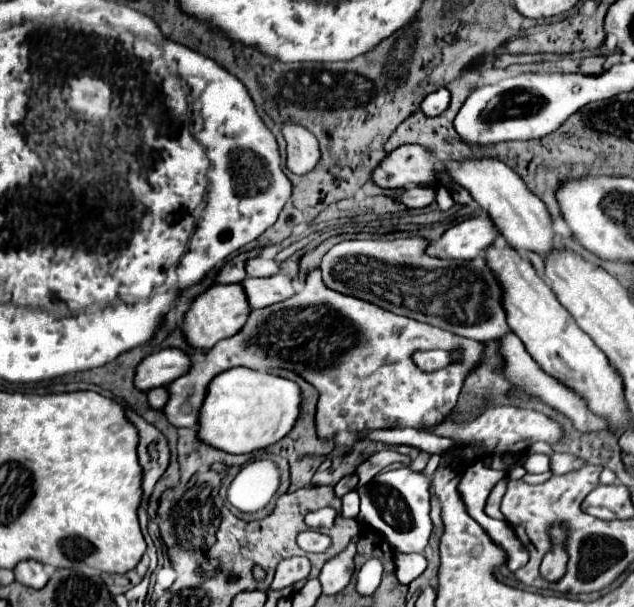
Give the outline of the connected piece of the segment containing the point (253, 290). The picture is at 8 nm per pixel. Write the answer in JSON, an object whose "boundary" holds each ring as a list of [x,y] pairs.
{"boundary":[[[278,273],[274,277],[266,277],[266,279],[246,277],[240,285],[246,291],[250,309],[262,309],[266,305],[280,303],[282,299],[288,299],[294,293],[290,277],[286,277],[282,273]]]}

